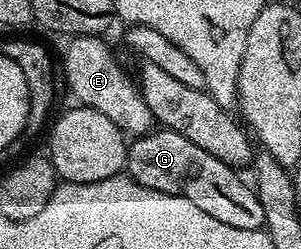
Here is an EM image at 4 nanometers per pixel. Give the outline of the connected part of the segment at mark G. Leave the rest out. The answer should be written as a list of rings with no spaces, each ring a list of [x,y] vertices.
[[[152,130],[145,136],[134,137],[127,149],[126,175],[149,190],[170,196],[189,198],[197,210],[205,210],[210,217],[240,230],[257,231],[265,225],[265,210],[261,210],[259,195],[254,187],[242,180],[236,169],[221,158],[213,158],[209,150],[193,146],[189,138],[170,130]]]

